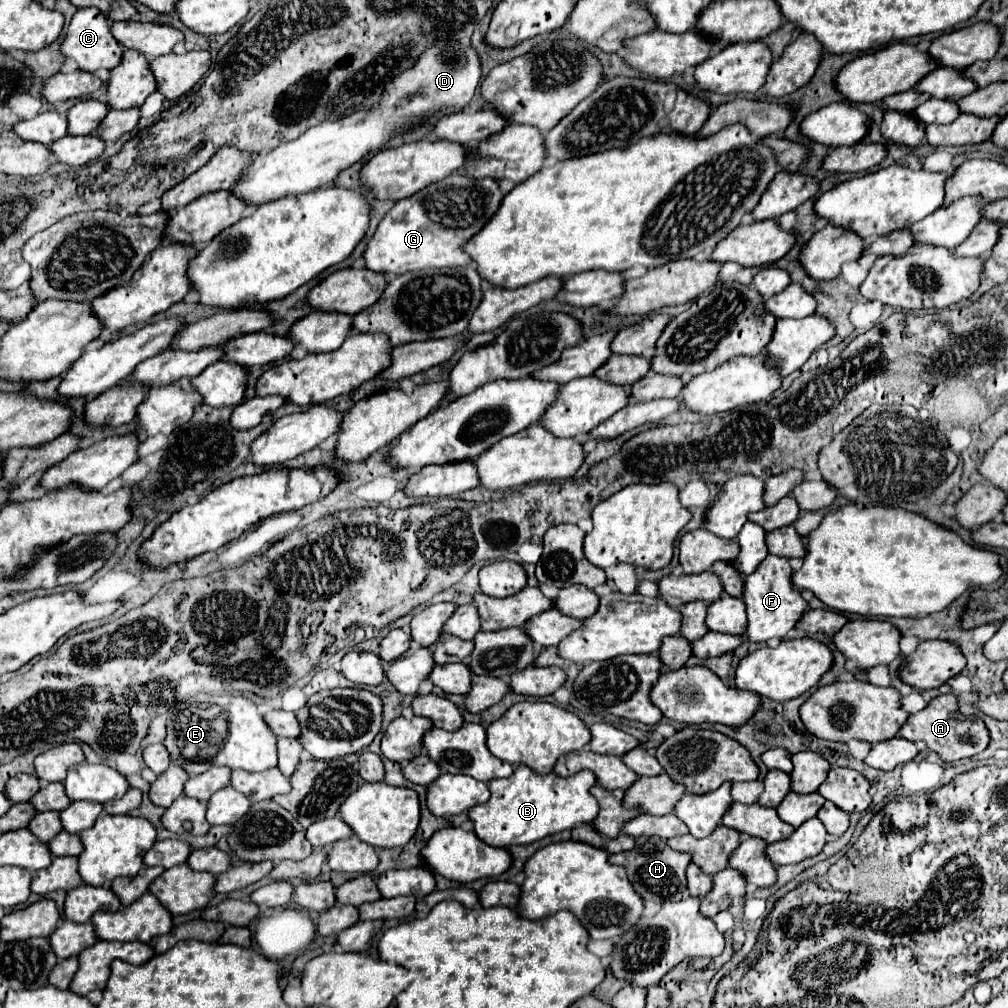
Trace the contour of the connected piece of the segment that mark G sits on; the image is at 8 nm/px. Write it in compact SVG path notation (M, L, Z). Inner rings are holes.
M451 174L445 180L429 184L417 194L399 200L379 222L363 252L365 268L379 274L399 276L427 268L465 266L471 258L461 250L461 246L485 226L489 216L497 212L501 198L503 194L499 184L491 178L471 180L467 176ZM431 210L437 210L439 222L431 220Z

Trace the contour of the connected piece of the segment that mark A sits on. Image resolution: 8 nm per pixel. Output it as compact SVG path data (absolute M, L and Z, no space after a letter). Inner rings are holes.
M951 692L937 696L927 704L927 708L923 708L917 714L911 714L909 720L903 724L903 728L899 730L899 734L911 742L925 744L929 750L937 752L943 762L957 762L975 756L989 746L989 730L985 722L979 716L965 718L963 714L959 714L957 696L953 696Z

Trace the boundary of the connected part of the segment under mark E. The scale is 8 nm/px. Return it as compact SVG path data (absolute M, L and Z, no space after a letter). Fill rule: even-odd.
M211 696L209 702L219 704L219 712L209 714L207 708L199 708L193 704L185 704L169 712L167 718L167 738L165 746L173 758L173 762L187 768L191 774L205 772L211 766L229 766L243 768L247 772L261 772L265 768L277 766L277 736L265 724L265 718L257 712L257 704L247 698L247 708L241 696ZM225 712L229 720L225 720ZM229 722L229 726L227 726ZM223 726L223 730L221 730Z

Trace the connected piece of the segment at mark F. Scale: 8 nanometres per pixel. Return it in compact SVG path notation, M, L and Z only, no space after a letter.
M769 554L761 562L761 566L745 578L743 600L747 604L747 618L749 618L747 638L751 642L765 642L771 638L783 640L787 636L787 632L797 626L803 612L809 608L809 604L801 596L801 592L795 590L791 576L793 576L793 568L789 564L789 558Z

